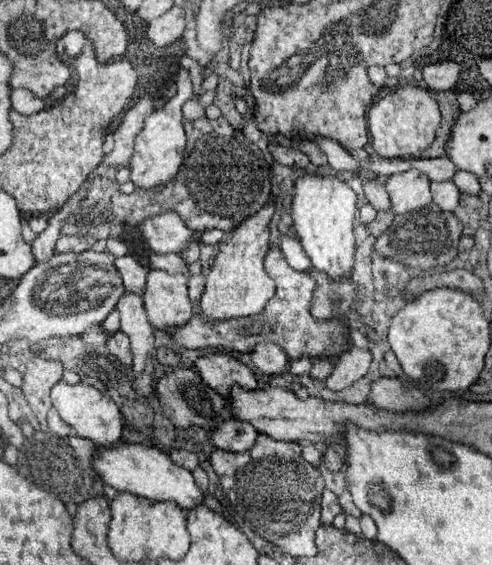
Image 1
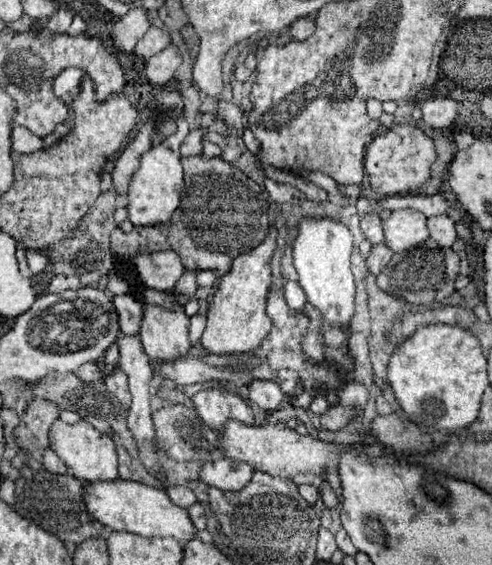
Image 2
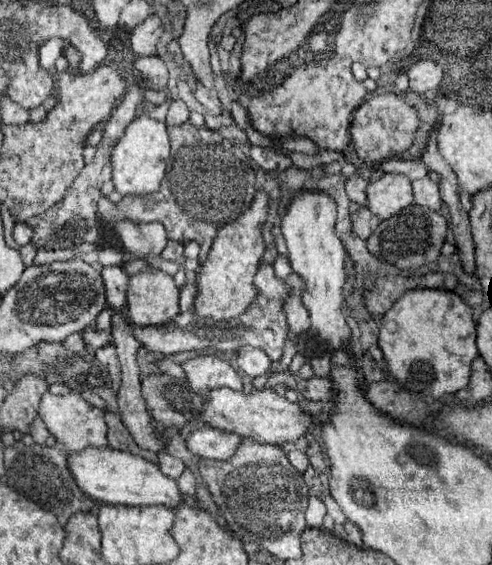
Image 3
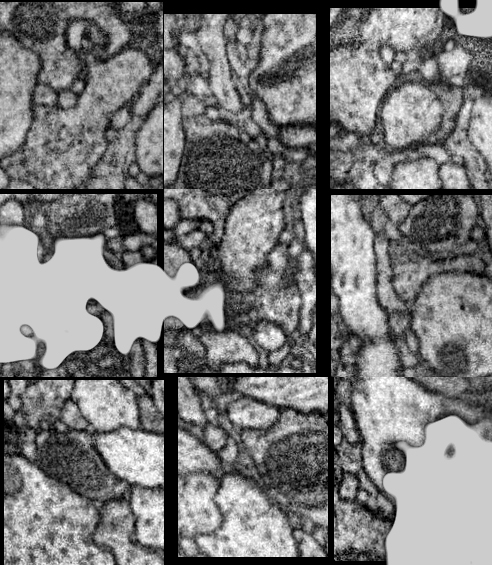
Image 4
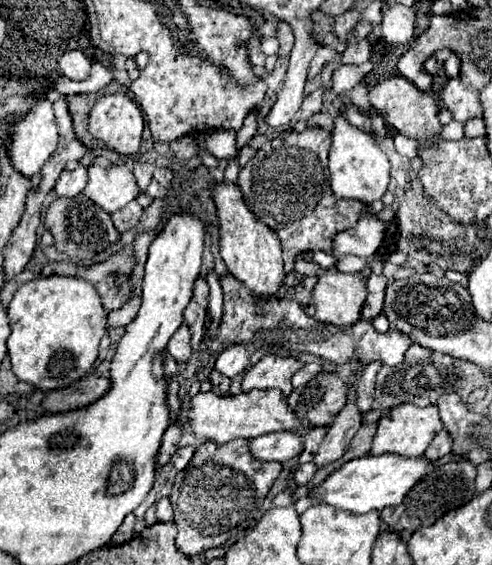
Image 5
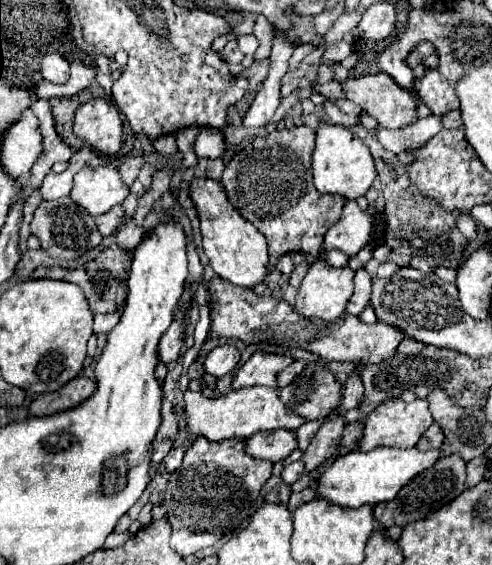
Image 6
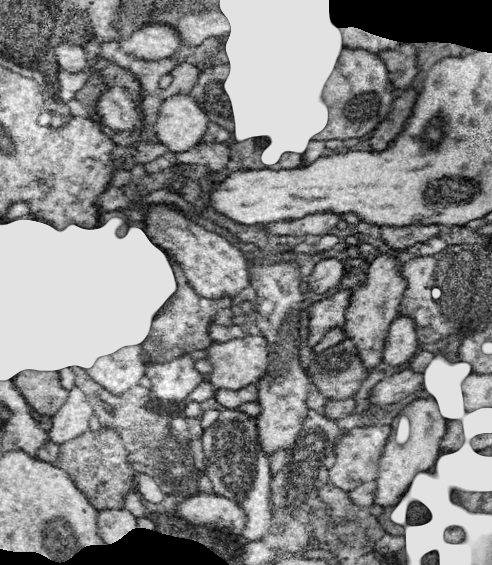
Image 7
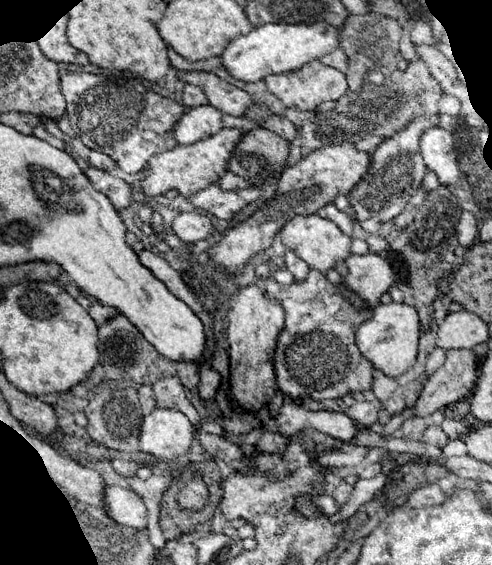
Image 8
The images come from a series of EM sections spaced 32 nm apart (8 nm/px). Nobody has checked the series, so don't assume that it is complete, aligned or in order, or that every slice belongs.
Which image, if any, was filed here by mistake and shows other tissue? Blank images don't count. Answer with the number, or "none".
none

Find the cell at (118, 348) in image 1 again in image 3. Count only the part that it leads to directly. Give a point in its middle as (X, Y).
(107, 356)

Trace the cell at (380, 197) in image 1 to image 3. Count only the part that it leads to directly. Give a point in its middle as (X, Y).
(355, 185)

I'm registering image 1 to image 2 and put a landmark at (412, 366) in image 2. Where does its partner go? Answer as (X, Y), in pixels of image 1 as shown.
(414, 329)

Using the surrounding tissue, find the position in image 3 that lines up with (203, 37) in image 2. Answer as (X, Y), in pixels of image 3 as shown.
(187, 6)

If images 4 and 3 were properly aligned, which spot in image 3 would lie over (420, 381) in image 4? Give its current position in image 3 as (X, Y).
(386, 407)

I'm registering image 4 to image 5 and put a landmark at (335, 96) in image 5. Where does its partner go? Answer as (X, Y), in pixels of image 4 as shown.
(179, 83)

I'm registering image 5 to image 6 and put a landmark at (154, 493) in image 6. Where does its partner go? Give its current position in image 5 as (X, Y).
(162, 492)

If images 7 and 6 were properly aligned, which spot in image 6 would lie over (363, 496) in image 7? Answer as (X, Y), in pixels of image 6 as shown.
(433, 437)

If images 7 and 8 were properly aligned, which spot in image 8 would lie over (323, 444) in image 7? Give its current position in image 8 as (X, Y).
(322, 120)

